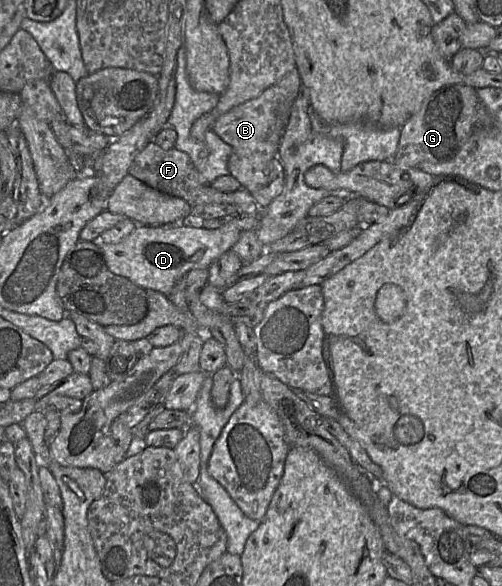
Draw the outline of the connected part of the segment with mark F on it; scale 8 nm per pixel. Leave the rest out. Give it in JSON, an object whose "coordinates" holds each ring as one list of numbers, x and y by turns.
{"coordinates":[[152,140,134,157,128,174,164,194,182,198,191,208,202,204,227,204,234,207,255,207,257,205,252,194,244,188,235,192,220,192,211,184,203,184,200,173,188,154,174,147,164,150]]}

